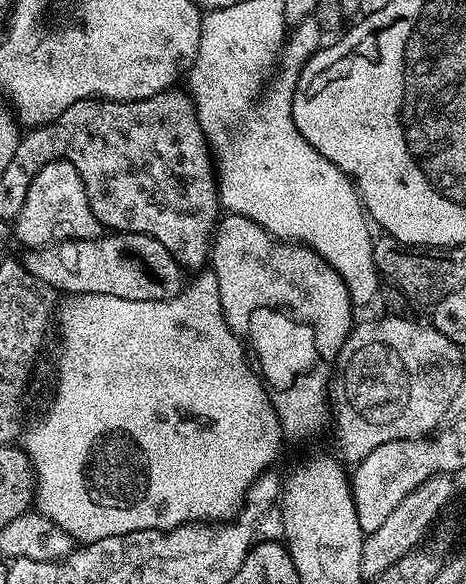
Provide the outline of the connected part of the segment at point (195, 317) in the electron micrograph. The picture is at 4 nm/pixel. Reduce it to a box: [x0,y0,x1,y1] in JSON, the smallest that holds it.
[24,271,280,543]

